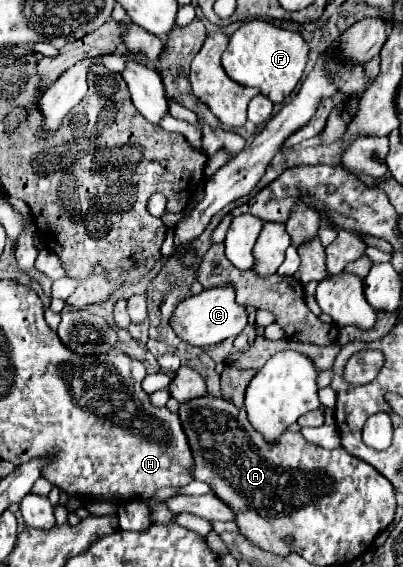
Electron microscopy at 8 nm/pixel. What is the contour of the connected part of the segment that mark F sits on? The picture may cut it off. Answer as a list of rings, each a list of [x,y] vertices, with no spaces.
[[[252,20],[240,26],[232,36],[226,52],[222,54],[222,66],[226,74],[238,84],[256,86],[272,102],[282,102],[296,88],[304,74],[308,60],[308,44],[298,32],[276,28],[264,20]]]

